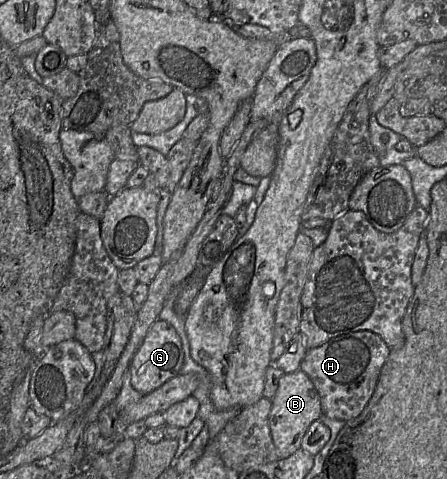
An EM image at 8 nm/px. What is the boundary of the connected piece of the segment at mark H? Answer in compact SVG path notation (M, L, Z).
M358 331L334 337L321 346L308 349L300 370L313 382L321 403L322 414L348 422L366 407L375 390L381 369L391 349L371 331Z

